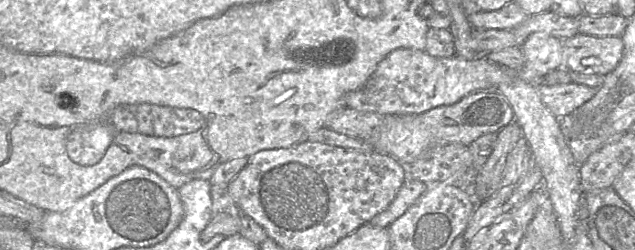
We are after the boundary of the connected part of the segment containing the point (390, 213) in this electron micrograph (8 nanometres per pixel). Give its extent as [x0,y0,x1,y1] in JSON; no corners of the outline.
[369,179,427,228]

